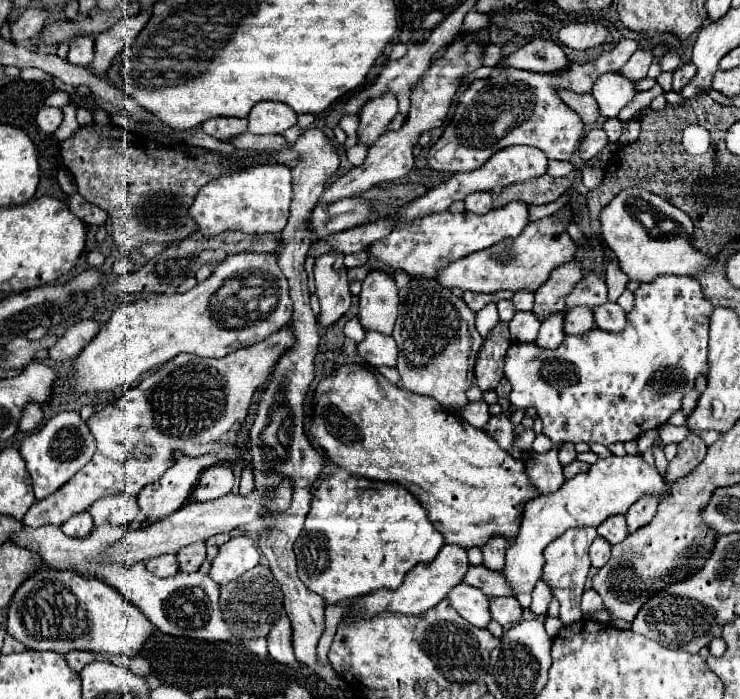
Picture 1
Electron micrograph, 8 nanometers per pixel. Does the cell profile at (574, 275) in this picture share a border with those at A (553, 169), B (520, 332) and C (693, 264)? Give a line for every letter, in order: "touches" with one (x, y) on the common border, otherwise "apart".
A: apart
B: touches (534, 317)
C: apart

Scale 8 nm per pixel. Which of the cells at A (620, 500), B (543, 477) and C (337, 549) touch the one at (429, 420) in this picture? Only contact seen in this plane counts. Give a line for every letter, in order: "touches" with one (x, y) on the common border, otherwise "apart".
A: touches (522, 516)
B: touches (529, 479)
C: touches (402, 487)

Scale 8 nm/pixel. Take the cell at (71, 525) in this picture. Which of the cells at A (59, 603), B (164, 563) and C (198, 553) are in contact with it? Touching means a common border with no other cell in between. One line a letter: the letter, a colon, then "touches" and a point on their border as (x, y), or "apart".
A: apart
B: apart
C: apart

